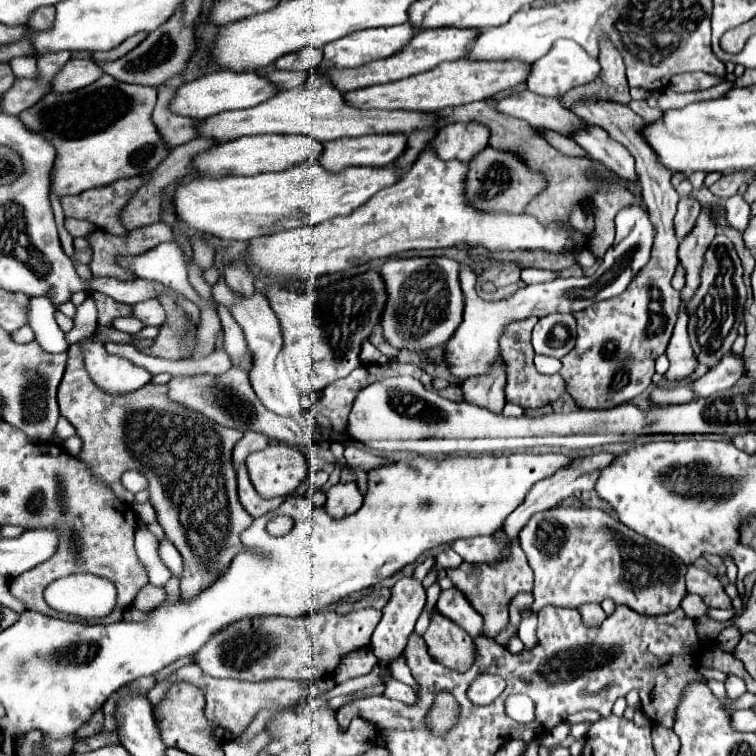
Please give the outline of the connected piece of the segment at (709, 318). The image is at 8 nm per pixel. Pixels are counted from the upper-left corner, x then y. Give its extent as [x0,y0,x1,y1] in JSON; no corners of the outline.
[689,235,747,367]

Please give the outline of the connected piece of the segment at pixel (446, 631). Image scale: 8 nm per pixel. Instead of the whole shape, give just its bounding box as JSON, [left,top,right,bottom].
[423,609,477,673]

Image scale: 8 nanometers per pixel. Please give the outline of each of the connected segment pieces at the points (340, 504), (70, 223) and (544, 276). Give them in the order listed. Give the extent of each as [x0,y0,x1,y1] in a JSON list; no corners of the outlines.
[[325,483,363,519],[65,219,95,237],[521,269,557,283]]

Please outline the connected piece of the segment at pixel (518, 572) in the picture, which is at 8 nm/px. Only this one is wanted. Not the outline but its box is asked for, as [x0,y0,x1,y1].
[447,541,533,639]

